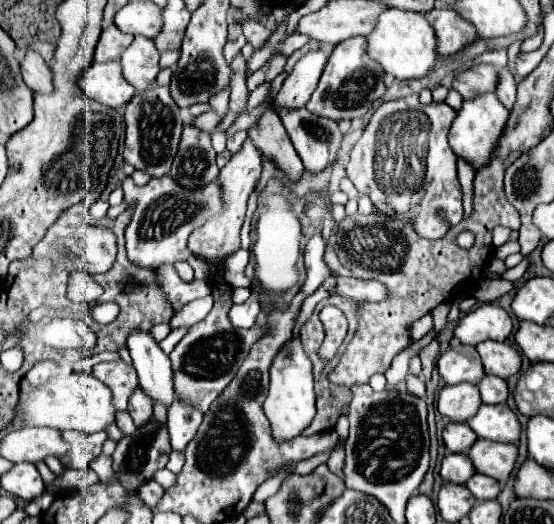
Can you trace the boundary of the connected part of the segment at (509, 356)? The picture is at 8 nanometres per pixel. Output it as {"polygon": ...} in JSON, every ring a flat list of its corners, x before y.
{"polygon":[[483,341,481,345,477,345,477,351,481,355,487,375,497,375,507,379,521,369,521,355,509,343]]}

